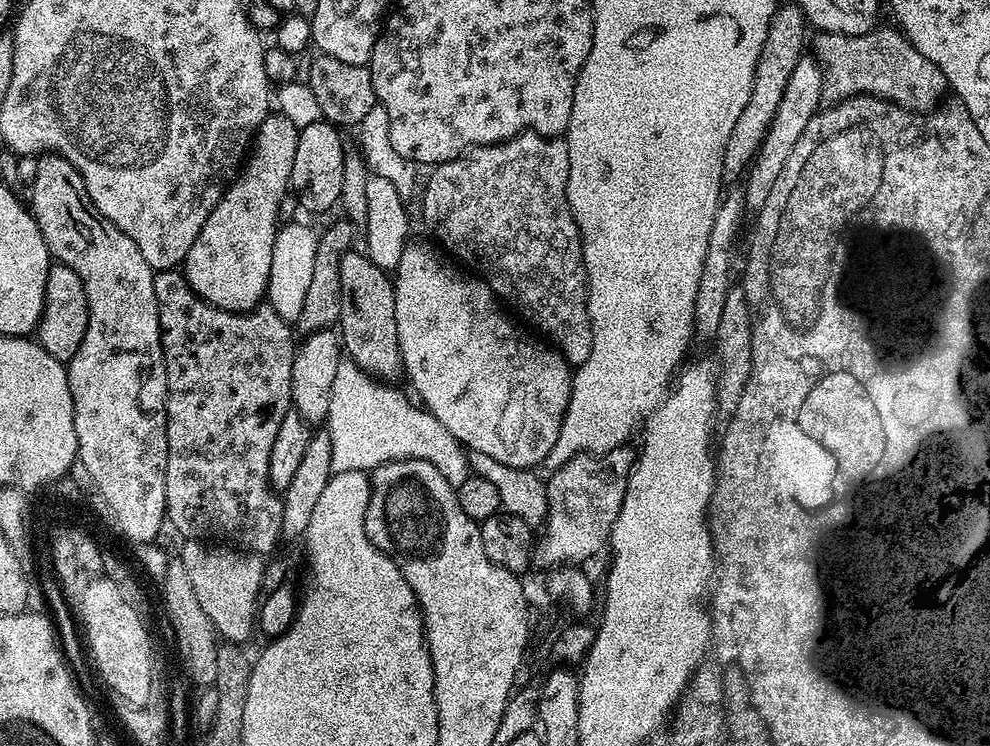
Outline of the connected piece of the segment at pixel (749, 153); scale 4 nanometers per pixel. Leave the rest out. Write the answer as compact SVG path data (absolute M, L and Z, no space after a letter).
M788 2L785 8L784 5L777 7L776 13L772 15L770 28L766 34L766 42L762 42L762 50L760 51L759 58L756 60L754 82L750 90L750 100L746 102L746 106L742 106L742 115L738 118L738 122L734 122L734 130L730 130L730 138L724 147L725 177L743 177L752 157L756 155L757 149L760 148L762 138L766 134L766 130L778 110L778 102L782 102L782 94L786 90L786 82L790 82L790 74L794 74L794 66L800 61L801 56L805 55L806 36L804 40L804 28L806 29L804 14L796 7L795 3Z

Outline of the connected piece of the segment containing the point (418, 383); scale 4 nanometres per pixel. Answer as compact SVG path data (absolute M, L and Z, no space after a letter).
M408 242L401 252L401 260L394 269L394 287L396 290L394 314L396 315L396 325L398 326L400 363L403 375L405 377L408 375L408 380L412 383L413 390L424 399L422 401L423 407L431 412L433 416L436 416L438 422L442 422L442 426L446 426L446 430L450 430L453 438L459 440L465 449L482 451L483 454L488 454L495 461L505 463L506 466L535 469L538 466L536 464L543 465L545 463L550 450L554 446L554 442L558 438L558 430L562 426L564 415L568 413L568 403L572 393L573 369L566 363L564 357L560 355L555 347L541 342L535 335L532 335L533 337L527 336L519 328L521 325L511 315L509 315L510 317L504 316L503 310L499 308L501 305L498 303L496 293L488 287L484 280L481 280L475 274L469 274L467 271L461 270L455 263L452 263L453 265L448 264L449 257L442 254L439 247L429 244Z

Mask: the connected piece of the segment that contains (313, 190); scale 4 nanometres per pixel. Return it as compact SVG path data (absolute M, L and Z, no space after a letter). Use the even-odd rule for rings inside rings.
M321 118L299 129L298 150L294 150L294 166L290 181L291 191L296 192L296 200L308 212L328 212L341 203L343 194L343 168L346 157L344 142L340 138L341 129Z

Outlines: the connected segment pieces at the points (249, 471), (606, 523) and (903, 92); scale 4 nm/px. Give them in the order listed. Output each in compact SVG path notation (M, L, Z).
M160 270L154 275L154 298L158 302L158 322L160 323L160 345L164 351L164 365L166 365L166 378L168 379L168 421L166 422L166 438L168 439L168 457L166 458L166 502L164 510L166 520L169 525L173 524L178 531L181 532L181 537L190 540L199 540L201 542L231 542L233 545L239 546L241 549L257 554L265 554L275 546L276 540L280 535L280 519L282 518L283 499L279 495L274 494L274 489L268 480L268 471L270 470L270 452L273 449L274 438L278 433L278 426L282 423L283 416L292 408L292 367L294 366L294 358L296 357L297 341L292 341L294 337L294 328L291 323L288 324L283 315L275 312L270 306L257 306L251 312L224 312L220 308L214 307L213 304L208 304L201 296L184 279L183 271L180 270Z
M628 446L612 448L603 454L577 452L565 464L547 477L548 514L544 518L542 531L534 544L534 564L543 570L555 570L561 566L580 566L600 547L605 547L612 523L618 518L618 510L624 501L624 491L628 485L628 475L632 473L634 452Z
M877 26L871 32L857 36L820 30L813 40L811 37L811 51L824 75L822 97L825 101L839 102L850 96L877 96L899 108L923 114L932 111L945 99L946 85L938 66L920 53L903 32L892 28Z

